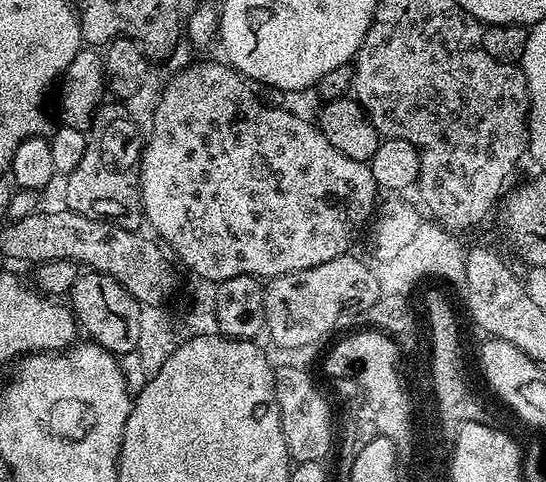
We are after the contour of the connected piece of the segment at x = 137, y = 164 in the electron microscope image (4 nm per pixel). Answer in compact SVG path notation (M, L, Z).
M102 105L87 131L87 152L79 160L79 168L65 179L65 202L68 209L91 220L110 222L129 231L140 231L145 222L141 199L141 152L143 130L124 110L124 105Z

